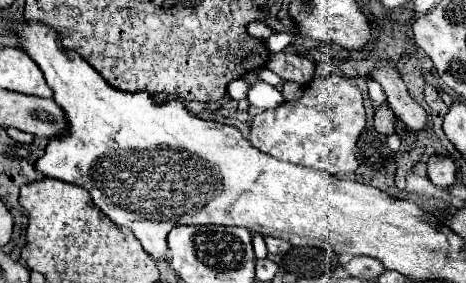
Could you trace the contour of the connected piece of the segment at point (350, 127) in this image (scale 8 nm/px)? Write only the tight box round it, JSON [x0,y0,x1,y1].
[249,73,365,175]

